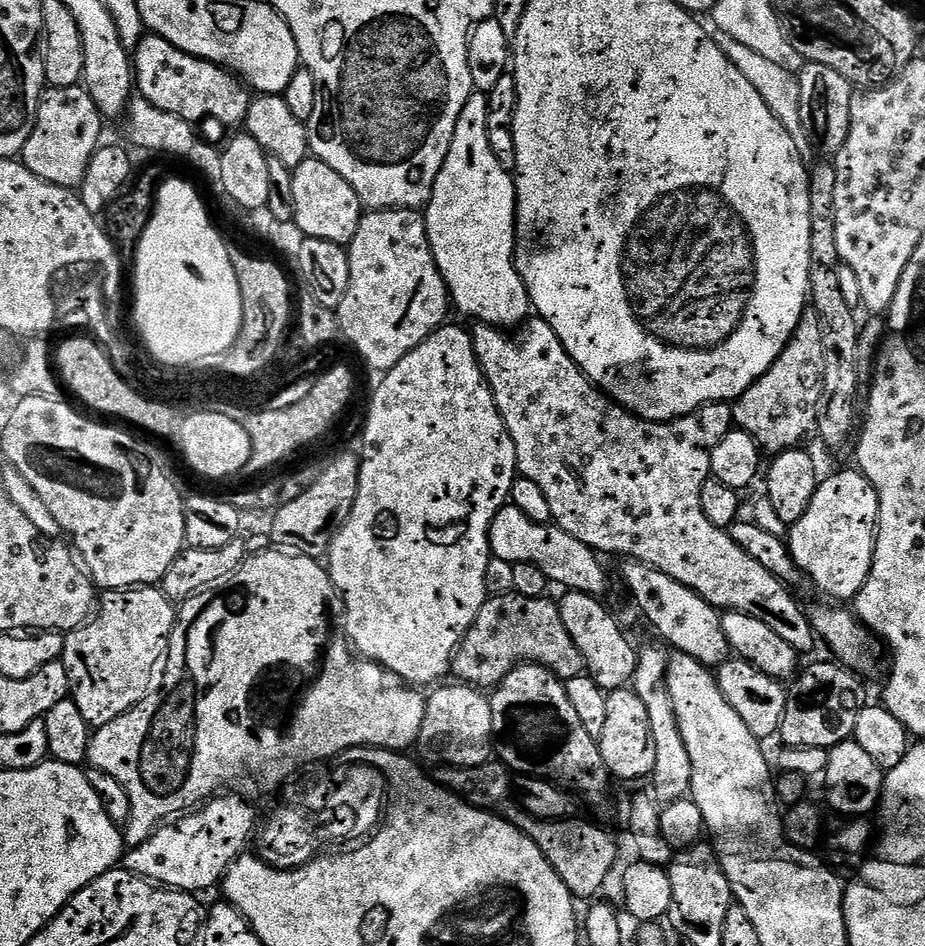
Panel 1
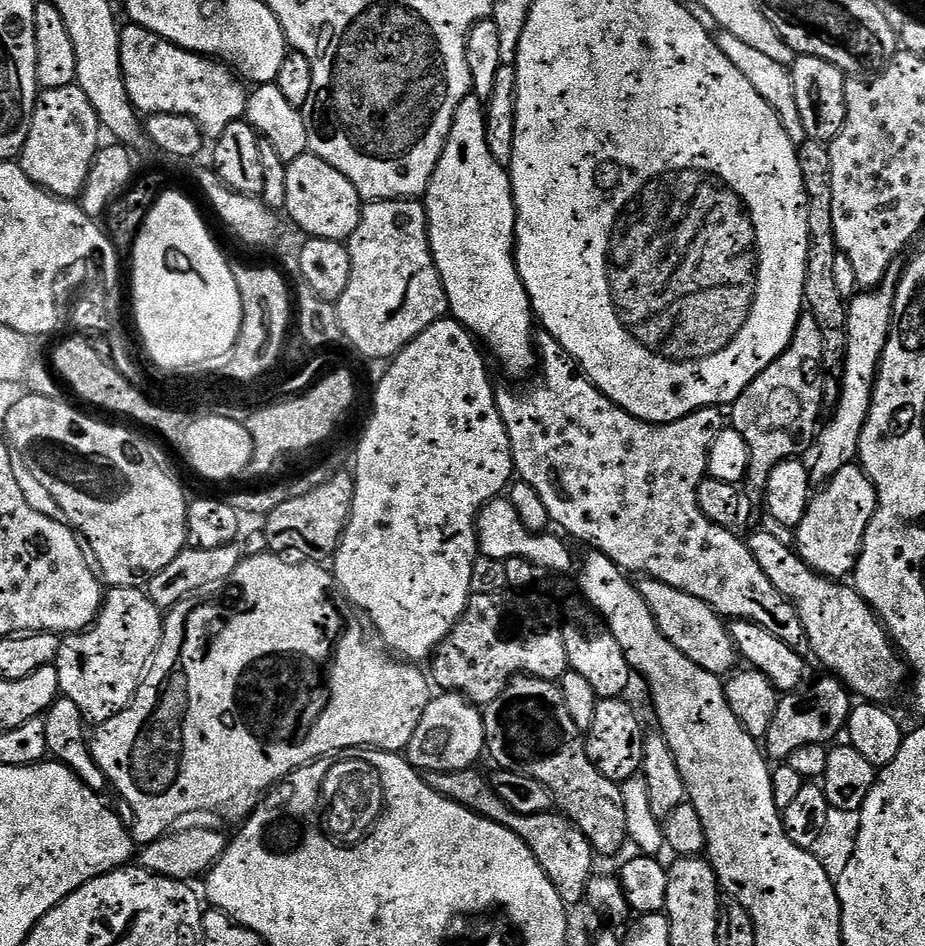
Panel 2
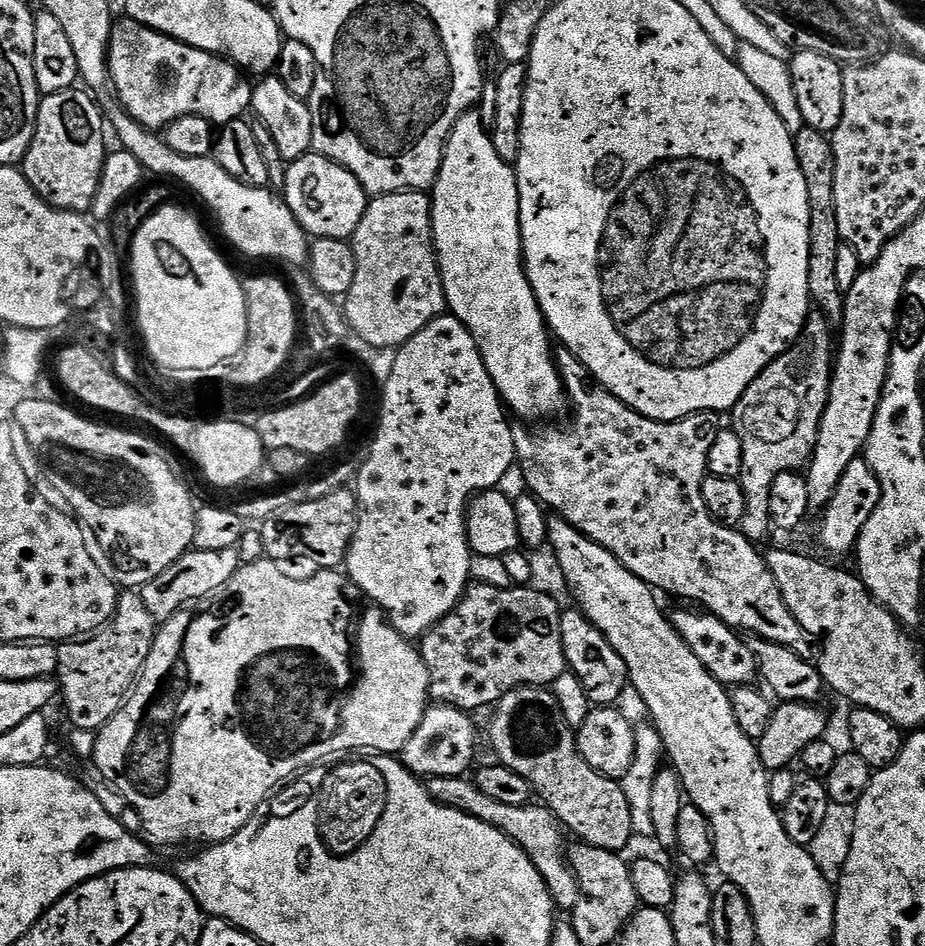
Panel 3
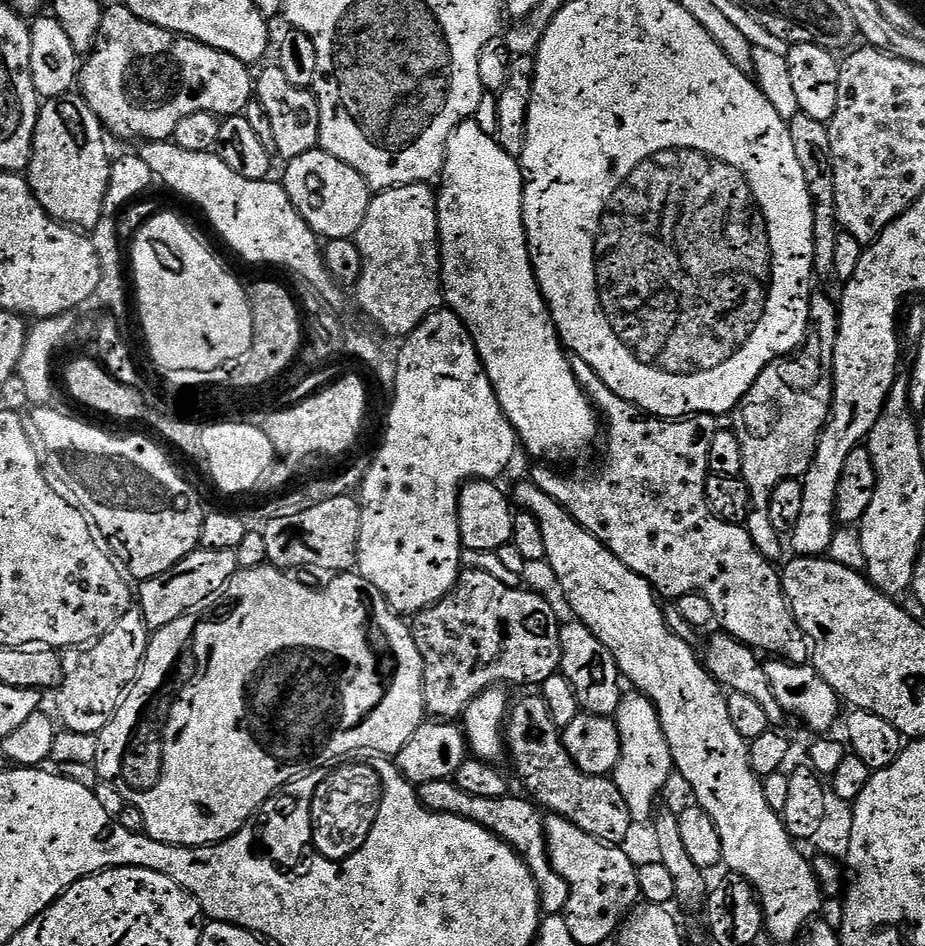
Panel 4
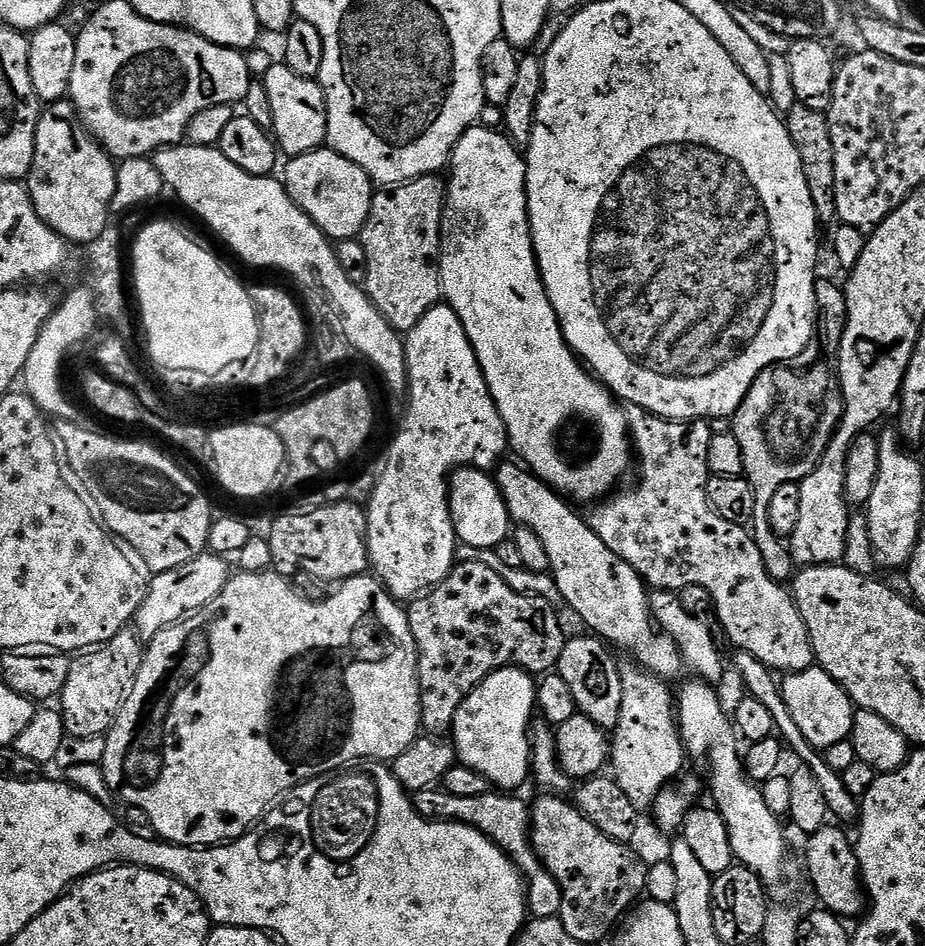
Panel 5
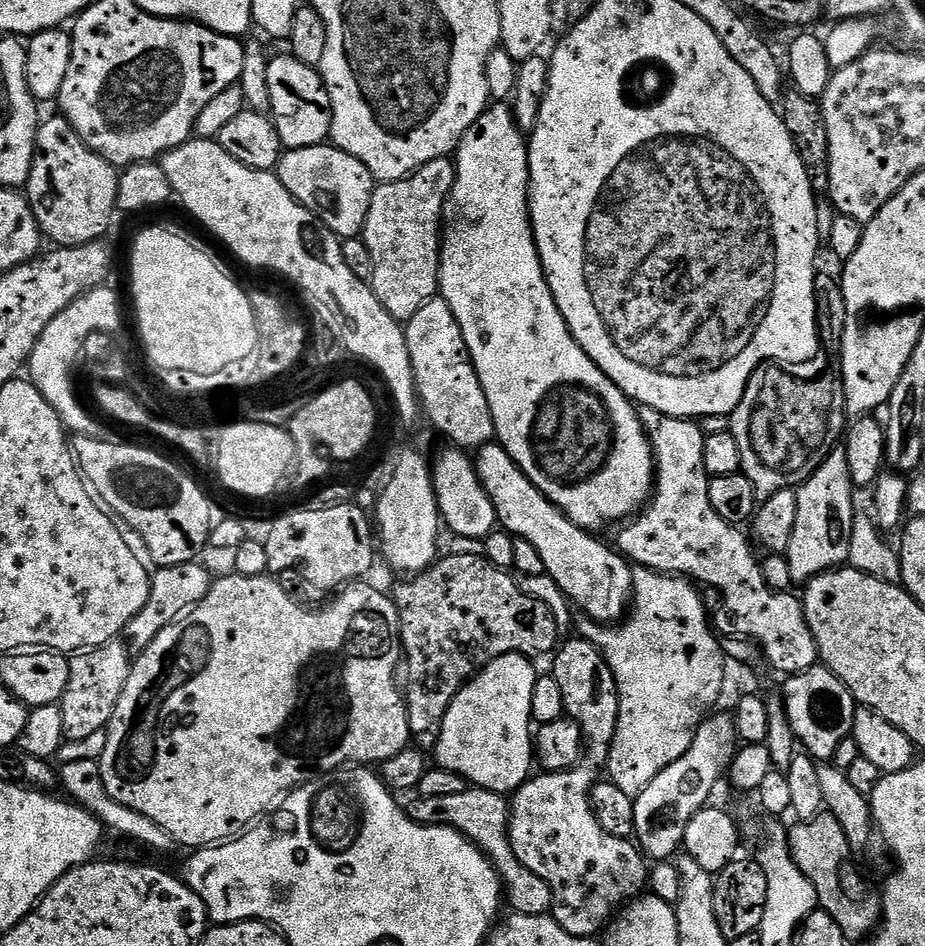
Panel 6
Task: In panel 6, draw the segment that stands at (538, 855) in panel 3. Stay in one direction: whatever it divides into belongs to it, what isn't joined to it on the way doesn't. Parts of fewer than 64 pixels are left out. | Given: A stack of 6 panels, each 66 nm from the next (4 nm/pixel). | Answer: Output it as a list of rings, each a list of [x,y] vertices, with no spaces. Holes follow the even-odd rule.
[[[469,786],[462,794],[417,795],[415,799],[406,804],[408,817],[419,824],[437,824],[443,828],[453,828],[454,831],[461,832],[471,844],[475,844],[500,875],[507,903],[508,900],[512,903],[513,913],[521,916],[546,916],[551,913],[553,906],[550,886],[546,886],[546,882],[542,882],[542,878],[538,878],[534,870],[526,870],[518,854],[514,854],[512,840],[508,837],[510,800],[507,795]]]

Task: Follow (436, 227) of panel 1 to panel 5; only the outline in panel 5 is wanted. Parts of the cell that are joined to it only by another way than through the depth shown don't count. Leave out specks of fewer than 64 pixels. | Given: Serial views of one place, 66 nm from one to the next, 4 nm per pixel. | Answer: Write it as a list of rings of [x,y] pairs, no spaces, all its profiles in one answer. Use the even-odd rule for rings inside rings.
[[[473,126],[467,128],[461,134],[459,142],[452,149],[451,168],[452,177],[447,177],[446,180],[444,214],[440,217],[440,259],[438,263],[443,299],[458,314],[458,318],[474,346],[474,354],[478,358],[480,369],[486,378],[488,389],[498,406],[498,414],[508,431],[508,442],[511,451],[513,453],[516,451],[521,456],[519,459],[523,461],[529,472],[535,474],[545,484],[550,485],[561,496],[571,498],[573,501],[599,501],[601,498],[607,497],[617,487],[615,484],[619,482],[620,476],[624,476],[628,472],[628,463],[631,460],[633,463],[634,452],[630,447],[628,417],[625,409],[618,403],[617,397],[613,396],[607,387],[596,379],[595,375],[581,363],[576,353],[564,341],[564,335],[560,329],[560,320],[556,316],[554,306],[546,294],[543,282],[540,280],[540,267],[536,264],[536,252],[532,249],[532,231],[528,221],[528,191],[524,189],[526,170],[528,169],[525,157],[521,155],[516,145],[508,139],[503,131],[483,126]]]

